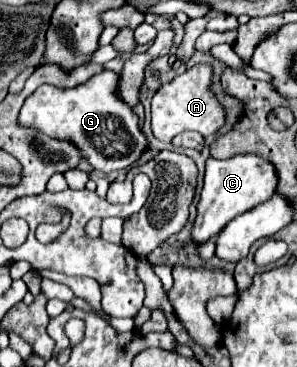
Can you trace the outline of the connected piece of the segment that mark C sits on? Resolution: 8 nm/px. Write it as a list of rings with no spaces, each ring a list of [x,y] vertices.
[[[239,154],[229,160],[209,158],[205,170],[205,184],[197,204],[197,218],[191,230],[193,240],[197,240],[197,244],[203,244],[205,240],[217,236],[229,220],[269,200],[275,194],[275,186],[277,186],[277,174],[273,164],[255,154]]]

